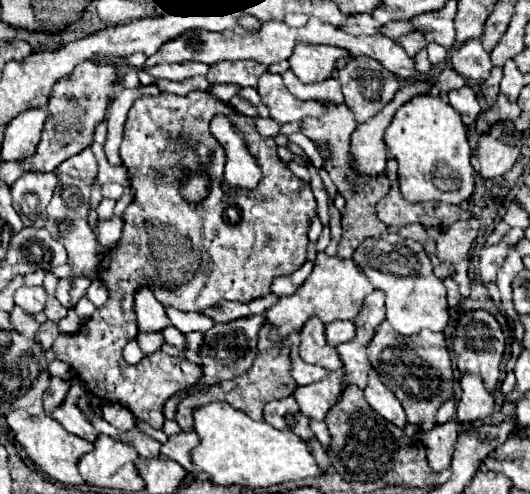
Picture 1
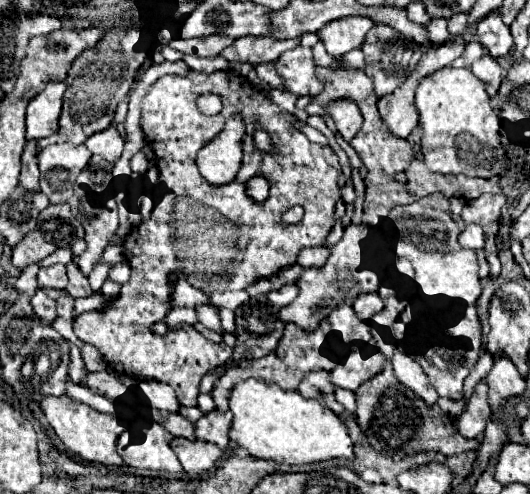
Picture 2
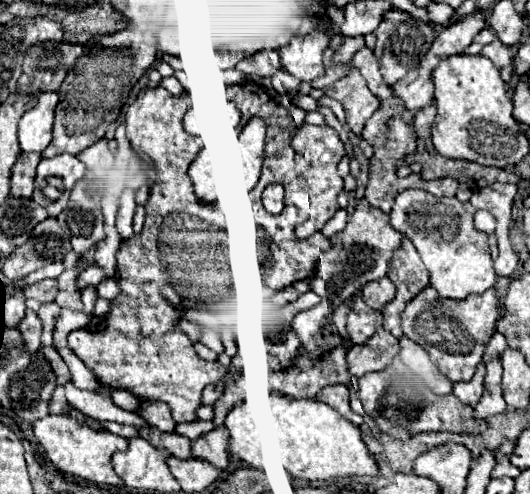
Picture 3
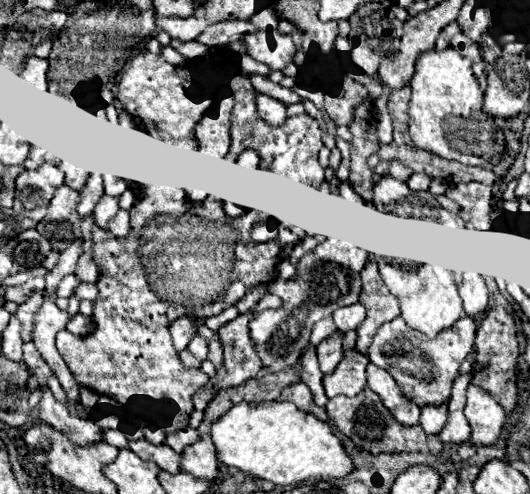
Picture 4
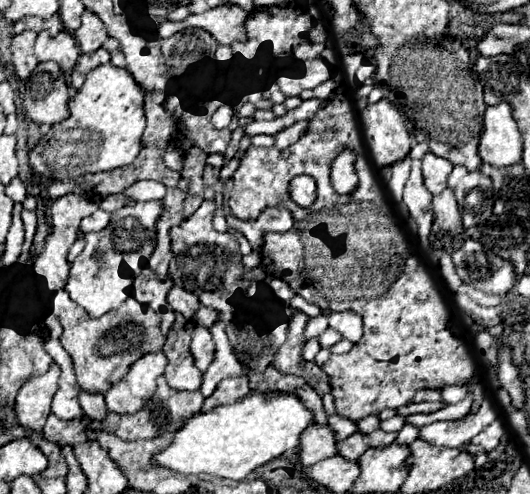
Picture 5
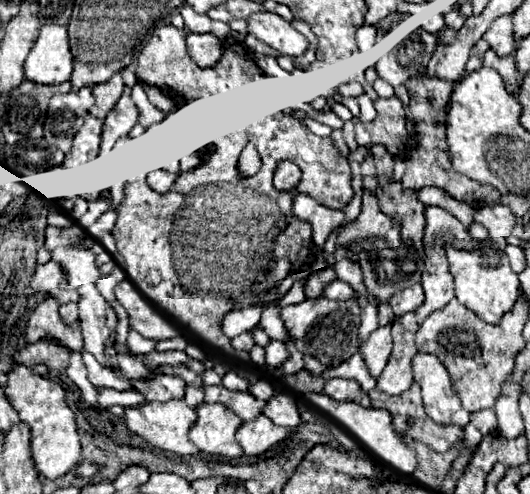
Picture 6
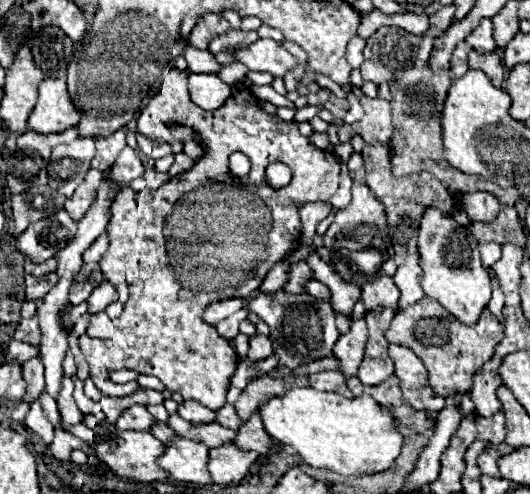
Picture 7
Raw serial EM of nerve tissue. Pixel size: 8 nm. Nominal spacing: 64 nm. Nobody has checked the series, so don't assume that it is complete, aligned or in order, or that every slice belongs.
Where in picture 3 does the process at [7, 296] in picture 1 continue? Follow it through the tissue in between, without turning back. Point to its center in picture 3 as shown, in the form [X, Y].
[15, 309]

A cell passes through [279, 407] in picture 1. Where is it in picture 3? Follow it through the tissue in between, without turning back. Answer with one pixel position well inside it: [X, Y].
[337, 396]

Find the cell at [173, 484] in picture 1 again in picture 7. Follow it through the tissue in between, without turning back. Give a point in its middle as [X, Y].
[229, 465]

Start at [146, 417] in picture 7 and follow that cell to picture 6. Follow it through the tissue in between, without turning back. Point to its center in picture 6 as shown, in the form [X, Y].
[164, 388]

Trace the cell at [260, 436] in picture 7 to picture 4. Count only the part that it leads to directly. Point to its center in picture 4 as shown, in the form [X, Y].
[200, 460]

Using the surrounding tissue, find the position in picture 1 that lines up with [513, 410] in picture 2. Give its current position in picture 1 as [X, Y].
[484, 440]

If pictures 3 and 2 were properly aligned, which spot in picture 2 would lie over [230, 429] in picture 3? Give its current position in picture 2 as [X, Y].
[236, 415]

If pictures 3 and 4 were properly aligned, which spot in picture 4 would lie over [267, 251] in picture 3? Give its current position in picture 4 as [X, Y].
[226, 254]

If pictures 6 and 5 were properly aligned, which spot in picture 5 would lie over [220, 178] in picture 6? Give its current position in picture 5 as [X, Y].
[368, 196]

